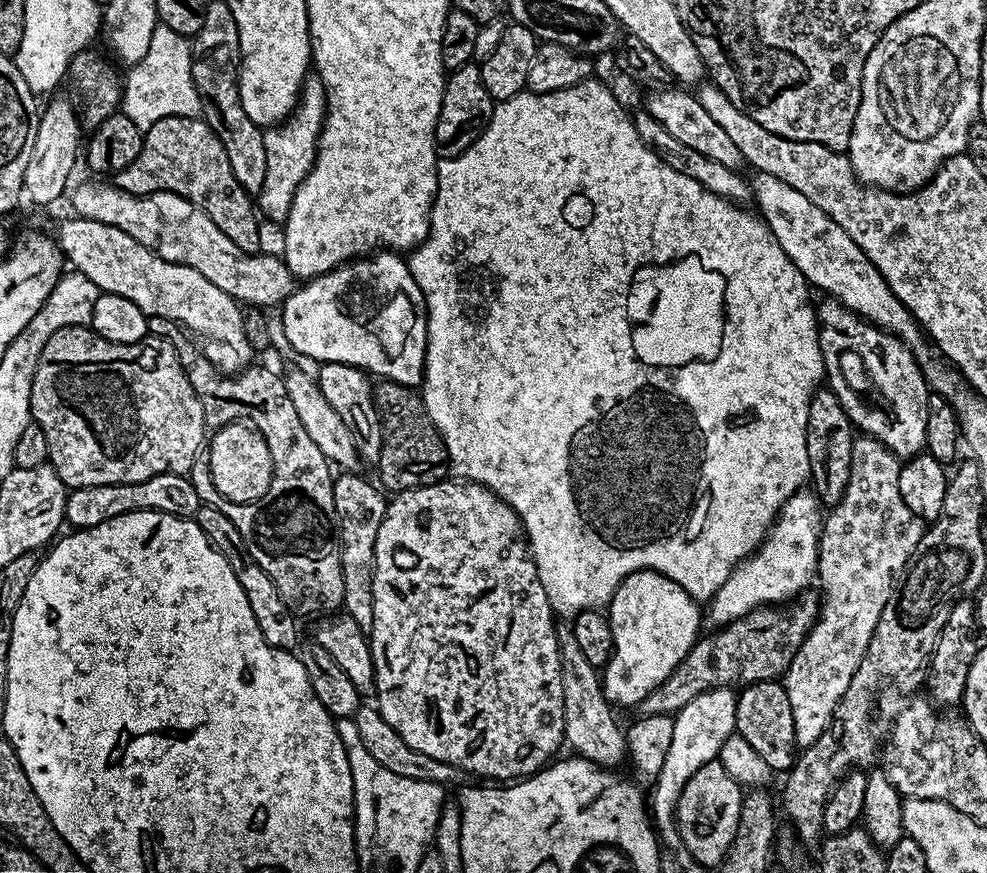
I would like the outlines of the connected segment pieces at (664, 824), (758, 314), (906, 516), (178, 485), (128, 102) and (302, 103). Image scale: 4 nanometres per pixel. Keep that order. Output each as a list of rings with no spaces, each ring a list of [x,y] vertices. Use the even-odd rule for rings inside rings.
[[[711,688],[698,694],[698,698],[675,713],[674,738],[670,738],[670,750],[666,750],[660,771],[655,773],[656,789],[652,792],[652,800],[650,796],[650,812],[658,825],[659,839],[663,843],[665,840],[672,848],[679,849],[682,844],[676,823],[676,807],[686,782],[690,782],[690,778],[694,778],[702,766],[717,759],[726,738],[736,732],[736,697],[737,693],[732,688]]]
[[[589,78],[557,92],[525,90],[508,100],[499,101],[493,107],[492,117],[484,127],[484,133],[462,154],[437,163],[436,197],[432,199],[428,237],[406,260],[410,274],[414,274],[414,282],[422,290],[428,307],[428,341],[424,355],[422,395],[426,410],[434,426],[440,431],[440,437],[444,439],[448,463],[454,472],[460,475],[457,477],[489,488],[494,495],[499,496],[516,511],[520,523],[524,526],[524,534],[532,553],[532,560],[536,563],[542,590],[546,590],[546,598],[552,603],[552,611],[560,618],[575,618],[580,612],[603,609],[611,601],[620,583],[630,574],[641,572],[644,568],[651,572],[661,572],[666,578],[678,582],[678,586],[682,586],[682,590],[689,592],[697,602],[704,602],[715,596],[716,591],[726,582],[726,578],[730,578],[737,564],[747,560],[763,544],[764,537],[775,524],[784,503],[809,483],[812,471],[806,450],[808,407],[812,402],[812,393],[821,387],[826,376],[824,355],[820,349],[818,312],[814,307],[814,300],[812,304],[811,298],[808,297],[810,285],[798,270],[798,266],[794,266],[794,262],[786,258],[786,250],[778,246],[778,238],[774,238],[768,225],[755,211],[747,212],[750,211],[747,207],[729,202],[718,193],[703,188],[694,178],[678,174],[678,170],[666,166],[659,152],[642,142],[638,130],[632,125],[632,116],[624,113],[623,106],[612,97],[611,90],[596,79]]]
[[[857,435],[852,442],[850,482],[842,498],[829,511],[832,513],[823,517],[818,565],[818,584],[820,580],[821,586],[824,587],[820,615],[782,677],[784,689],[790,698],[790,710],[794,714],[796,742],[801,749],[809,748],[827,732],[834,710],[842,694],[846,694],[846,686],[850,686],[850,678],[854,678],[854,670],[858,670],[870,646],[874,626],[878,626],[882,610],[889,600],[893,599],[898,577],[907,569],[916,553],[918,542],[924,537],[925,521],[908,509],[900,493],[898,478],[901,467],[901,457],[882,446],[882,442],[878,442],[872,436]]]
[[[163,472],[161,476],[150,478],[146,482],[134,482],[133,484],[103,484],[102,486],[86,486],[85,488],[73,488],[67,493],[68,501],[64,507],[64,518],[73,529],[93,528],[102,522],[106,522],[115,516],[121,516],[127,512],[168,512],[172,516],[185,518],[195,517],[196,511],[202,507],[202,501],[198,490],[192,485],[187,475],[179,472]]]
[[[157,23],[154,34],[150,34],[150,50],[146,56],[127,69],[122,84],[122,111],[142,130],[147,130],[154,122],[167,116],[201,115],[200,95],[192,81],[192,45],[189,37],[170,30],[165,24]]]
[[[309,74],[304,78],[300,94],[296,97],[296,106],[287,120],[263,129],[266,146],[266,182],[262,182],[258,208],[270,219],[277,222],[288,219],[294,194],[316,162],[316,143],[320,141],[320,132],[324,129],[324,114],[327,110],[328,96],[324,93],[320,78],[315,74]]]

